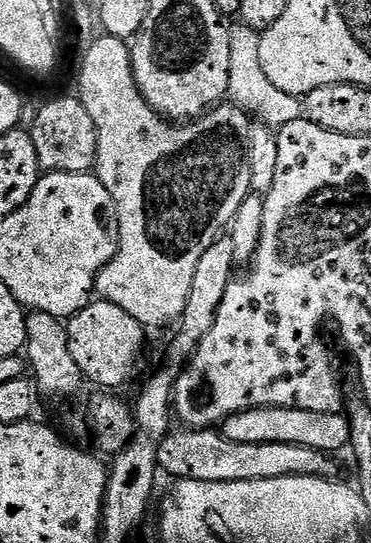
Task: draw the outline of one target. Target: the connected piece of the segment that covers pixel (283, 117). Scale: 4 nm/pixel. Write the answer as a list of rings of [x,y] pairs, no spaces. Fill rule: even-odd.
[[[241,23],[231,24],[228,35],[228,97],[238,108],[243,109],[247,115],[253,115],[261,124],[267,125],[275,131],[284,128],[288,123],[302,117],[301,100],[288,91],[280,91],[264,75],[264,67],[260,67],[260,43],[262,42],[259,30]]]

